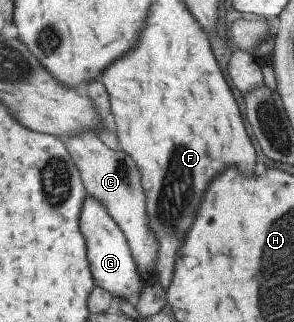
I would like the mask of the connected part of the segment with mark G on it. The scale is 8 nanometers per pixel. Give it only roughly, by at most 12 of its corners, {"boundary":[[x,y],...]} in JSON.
{"boundary":[[88,194],[78,226],[94,285],[134,302],[144,280],[120,228]]}

